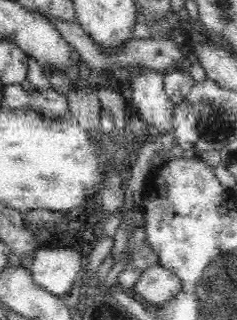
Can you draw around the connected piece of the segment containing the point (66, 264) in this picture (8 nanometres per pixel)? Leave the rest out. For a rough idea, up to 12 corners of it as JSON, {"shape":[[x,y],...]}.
{"shape":[[75,246],[39,247],[28,266],[33,280],[57,297],[82,272]]}

